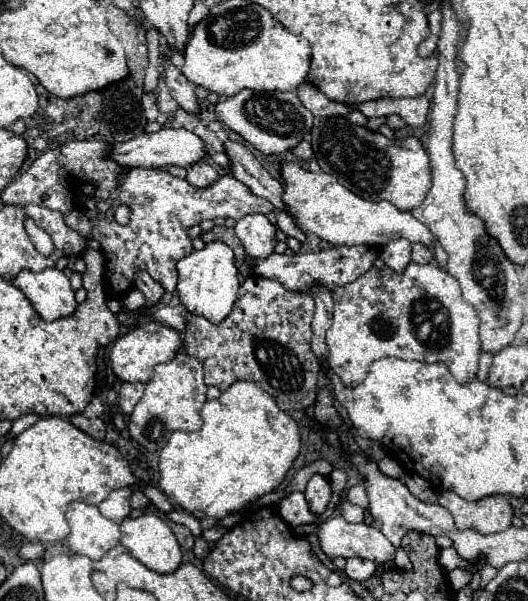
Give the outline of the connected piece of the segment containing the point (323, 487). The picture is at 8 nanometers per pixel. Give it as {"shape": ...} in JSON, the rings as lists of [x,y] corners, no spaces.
{"shape":[[[314,475],[310,481],[308,481],[308,487],[306,487],[306,501],[310,505],[310,511],[314,511],[316,515],[320,515],[328,503],[330,503],[330,483],[326,477],[322,475]]]}

